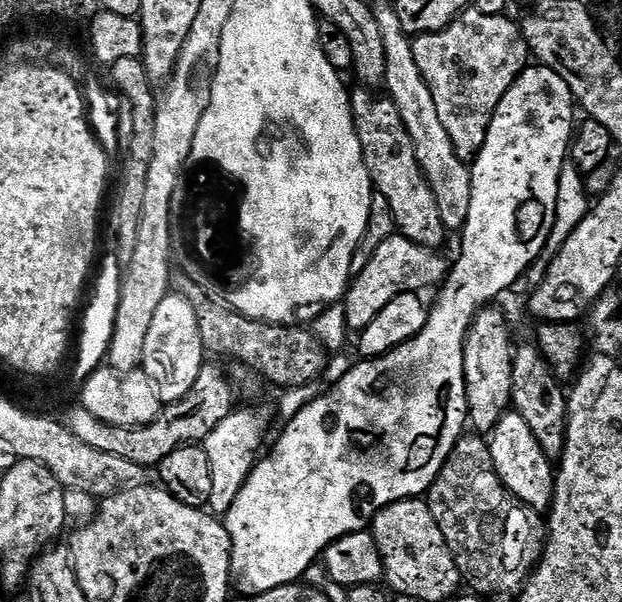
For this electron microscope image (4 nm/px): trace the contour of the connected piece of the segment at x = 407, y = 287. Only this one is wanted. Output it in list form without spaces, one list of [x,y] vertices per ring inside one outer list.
[[[400,235],[387,239],[387,243],[382,243],[379,251],[371,255],[371,263],[367,263],[367,267],[350,280],[345,291],[343,302],[348,328],[353,331],[365,329],[367,323],[371,323],[371,319],[375,319],[375,315],[379,315],[379,311],[383,311],[383,307],[387,307],[387,303],[391,303],[391,299],[400,293],[420,294],[421,289],[440,286],[451,268],[450,262],[445,262],[441,255],[436,249],[416,245],[411,243],[411,239]]]

